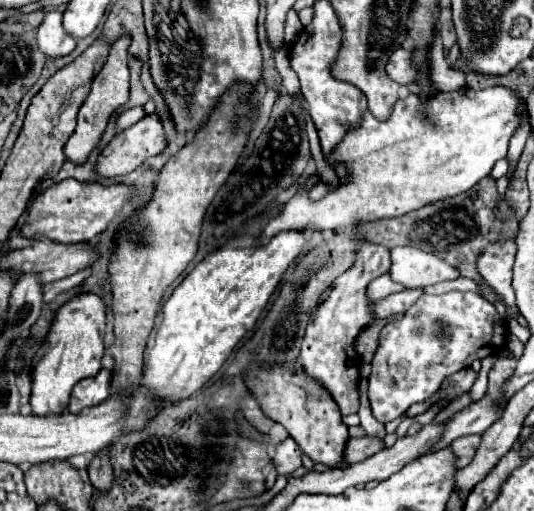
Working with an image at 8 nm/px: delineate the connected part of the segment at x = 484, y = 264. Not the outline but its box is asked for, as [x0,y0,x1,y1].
[478,242,518,318]

